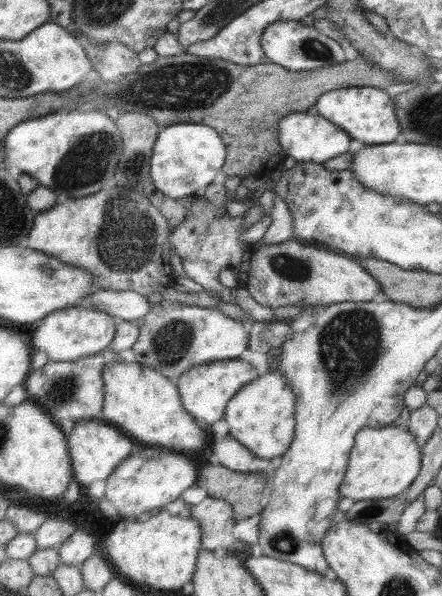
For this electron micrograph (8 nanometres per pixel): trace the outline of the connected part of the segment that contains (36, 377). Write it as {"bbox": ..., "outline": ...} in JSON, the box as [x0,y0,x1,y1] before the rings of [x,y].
{"bbox":[25,351,122,424],"outline":[[[114,351],[100,353],[74,362],[48,362],[42,369],[29,372],[25,387],[29,399],[34,399],[56,423],[70,420],[74,424],[87,420],[99,419],[103,408],[102,370],[122,358]]]}

